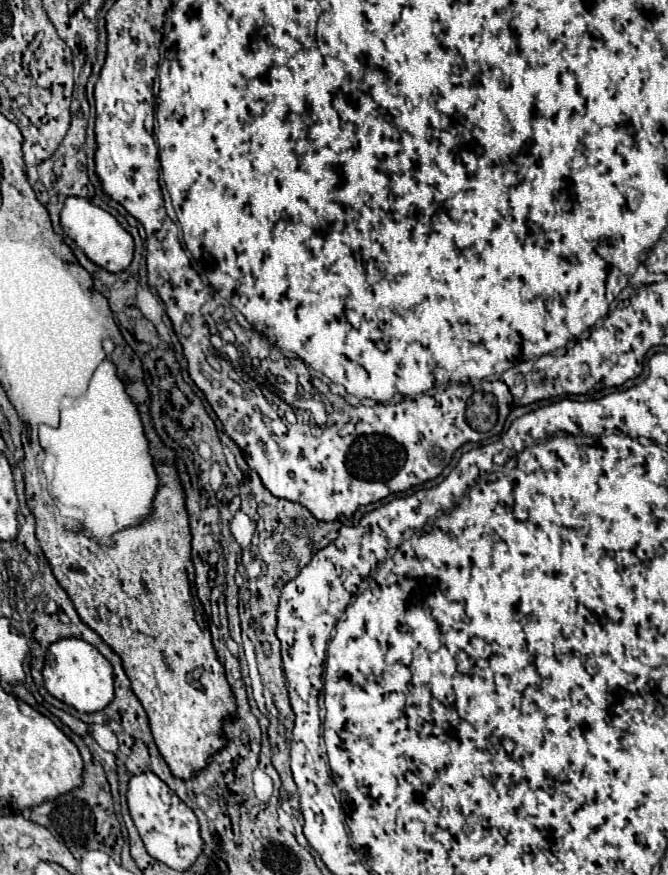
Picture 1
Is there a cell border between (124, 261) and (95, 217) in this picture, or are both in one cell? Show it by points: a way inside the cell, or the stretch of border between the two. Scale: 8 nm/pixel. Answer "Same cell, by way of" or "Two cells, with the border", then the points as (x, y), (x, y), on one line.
Same cell, by way of (110, 239)

